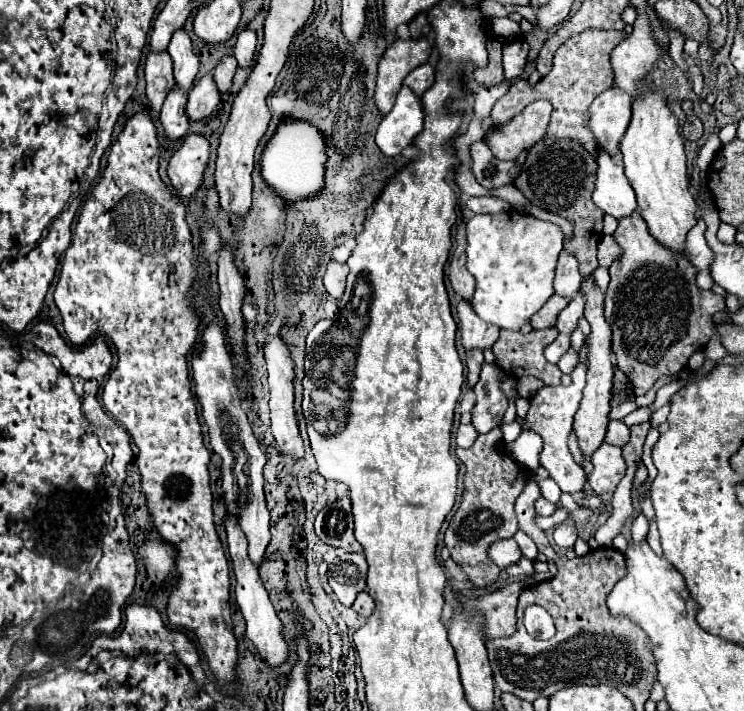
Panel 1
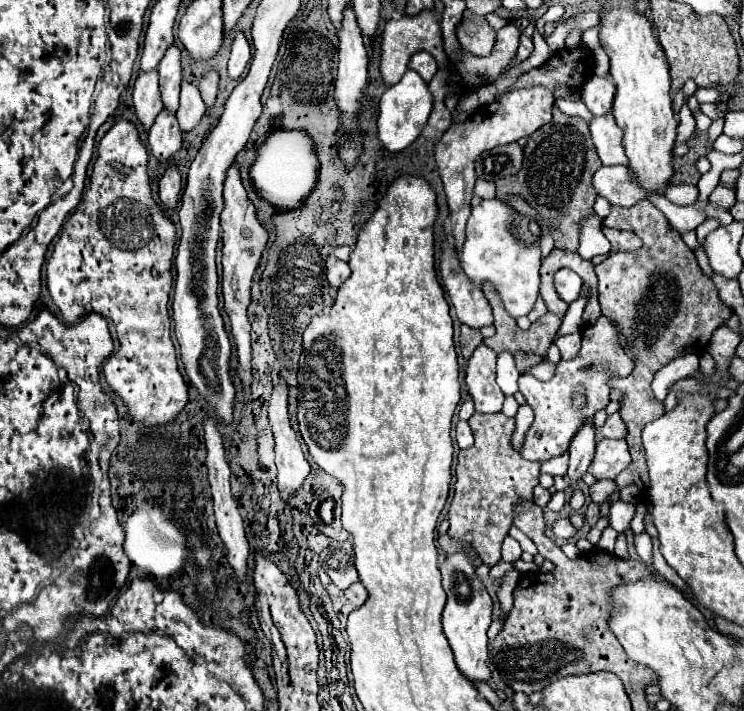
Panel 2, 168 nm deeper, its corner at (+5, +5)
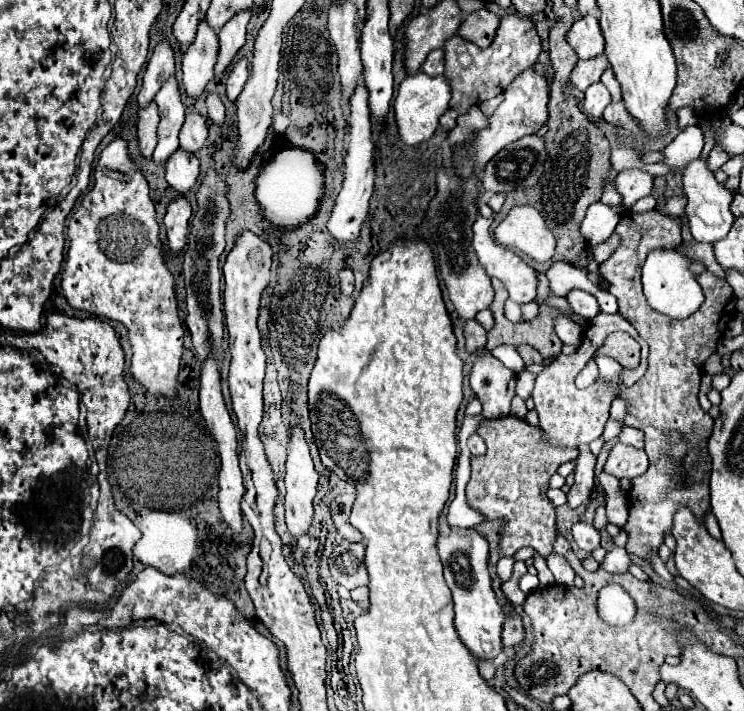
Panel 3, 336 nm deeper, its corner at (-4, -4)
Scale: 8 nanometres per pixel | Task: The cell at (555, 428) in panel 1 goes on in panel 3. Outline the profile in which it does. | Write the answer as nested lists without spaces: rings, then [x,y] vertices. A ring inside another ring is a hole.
[[[597,314],[591,322],[589,322],[589,328],[583,332],[583,344],[577,352],[565,356],[565,354],[559,354],[559,358],[549,364],[539,376],[537,376],[537,382],[535,382],[535,388],[533,388],[533,402],[535,402],[535,410],[539,414],[539,428],[541,428],[541,434],[545,436],[545,440],[553,446],[565,446],[565,448],[579,448],[583,444],[591,444],[593,440],[597,440],[601,434],[603,434],[603,428],[605,428],[605,422],[609,420],[609,406],[613,402],[613,392],[607,388],[607,386],[593,386],[593,388],[587,388],[587,390],[579,390],[575,386],[575,376],[585,368],[585,364],[589,360],[597,360],[597,364],[603,370],[603,374],[607,376],[613,376],[613,378],[621,378],[621,382],[625,382],[625,386],[631,386],[635,384],[637,380],[641,380],[641,376],[647,372],[647,344],[645,340],[641,340],[639,332],[619,314]],[[613,332],[627,332],[631,334],[639,344],[641,344],[641,364],[637,370],[623,370],[615,360],[611,358],[601,358],[601,356],[595,356],[597,350],[603,346],[603,342],[607,340],[609,334]]]

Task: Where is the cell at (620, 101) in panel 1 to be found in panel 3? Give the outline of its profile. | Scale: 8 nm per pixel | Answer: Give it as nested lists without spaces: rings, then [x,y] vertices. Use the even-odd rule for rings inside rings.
[[[597,82],[587,88],[585,92],[585,102],[583,102],[583,112],[593,118],[601,118],[603,110],[611,104],[611,94],[605,88],[605,84]]]

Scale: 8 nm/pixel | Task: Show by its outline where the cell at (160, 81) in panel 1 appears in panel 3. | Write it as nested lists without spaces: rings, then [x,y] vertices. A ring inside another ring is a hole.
[[[153,100],[145,110],[139,112],[139,124],[137,124],[139,148],[141,148],[141,154],[147,158],[153,154],[157,146],[157,124],[159,124],[159,116],[157,116],[157,104]]]

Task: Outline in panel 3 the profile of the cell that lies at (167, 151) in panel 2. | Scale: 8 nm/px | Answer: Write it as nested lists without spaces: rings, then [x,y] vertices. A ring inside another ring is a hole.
[[[177,148],[177,152],[173,152],[173,156],[169,156],[169,160],[165,162],[165,170],[165,178],[171,188],[175,188],[179,194],[185,194],[191,186],[195,186],[199,178],[199,160],[193,152]]]

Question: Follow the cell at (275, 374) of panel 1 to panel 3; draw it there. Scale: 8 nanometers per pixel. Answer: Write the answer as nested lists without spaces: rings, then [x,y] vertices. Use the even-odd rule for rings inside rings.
[[[289,428],[291,430],[291,438],[289,438],[289,452],[287,452],[287,474],[285,474],[285,518],[287,518],[287,528],[293,536],[303,536],[311,524],[311,516],[313,516],[313,498],[315,498],[315,490],[317,490],[317,482],[319,482],[319,472],[313,466],[311,454],[309,454],[309,446],[305,442],[305,434],[301,432],[301,428]]]

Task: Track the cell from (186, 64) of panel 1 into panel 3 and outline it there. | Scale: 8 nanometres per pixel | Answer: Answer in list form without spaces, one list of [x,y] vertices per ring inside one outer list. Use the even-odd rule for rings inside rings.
[[[175,74],[157,92],[155,102],[159,106],[161,122],[157,130],[159,142],[153,152],[153,160],[159,164],[165,164],[171,152],[179,148],[179,130],[181,130],[181,124],[185,122],[185,104],[181,100],[181,88]]]

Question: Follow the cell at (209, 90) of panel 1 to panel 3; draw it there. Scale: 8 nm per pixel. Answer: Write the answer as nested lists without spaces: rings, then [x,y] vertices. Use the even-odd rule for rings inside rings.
[[[199,112],[187,114],[181,134],[179,134],[181,148],[187,152],[197,152],[205,144],[207,134],[209,134],[209,120],[205,116],[201,116]]]

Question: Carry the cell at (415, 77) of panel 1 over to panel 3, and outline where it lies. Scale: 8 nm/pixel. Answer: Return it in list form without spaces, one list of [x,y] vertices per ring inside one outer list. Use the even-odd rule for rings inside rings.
[[[443,50],[429,52],[429,56],[425,58],[421,70],[429,76],[441,76],[445,72],[445,68],[443,68]]]

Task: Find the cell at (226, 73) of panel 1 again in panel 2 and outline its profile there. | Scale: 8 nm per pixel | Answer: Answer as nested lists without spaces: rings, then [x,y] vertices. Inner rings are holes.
[[[210,71],[206,77],[202,77],[198,89],[200,89],[200,95],[202,95],[204,103],[208,107],[212,107],[214,105],[214,99],[216,99],[216,91],[218,91],[218,73],[216,71]]]

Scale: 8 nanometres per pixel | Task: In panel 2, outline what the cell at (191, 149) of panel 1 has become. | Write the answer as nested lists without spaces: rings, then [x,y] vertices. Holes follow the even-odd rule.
[[[168,167],[164,177],[158,183],[158,195],[160,195],[160,203],[164,205],[164,209],[172,211],[178,205],[180,191],[182,191],[182,177],[180,177],[178,169]]]

